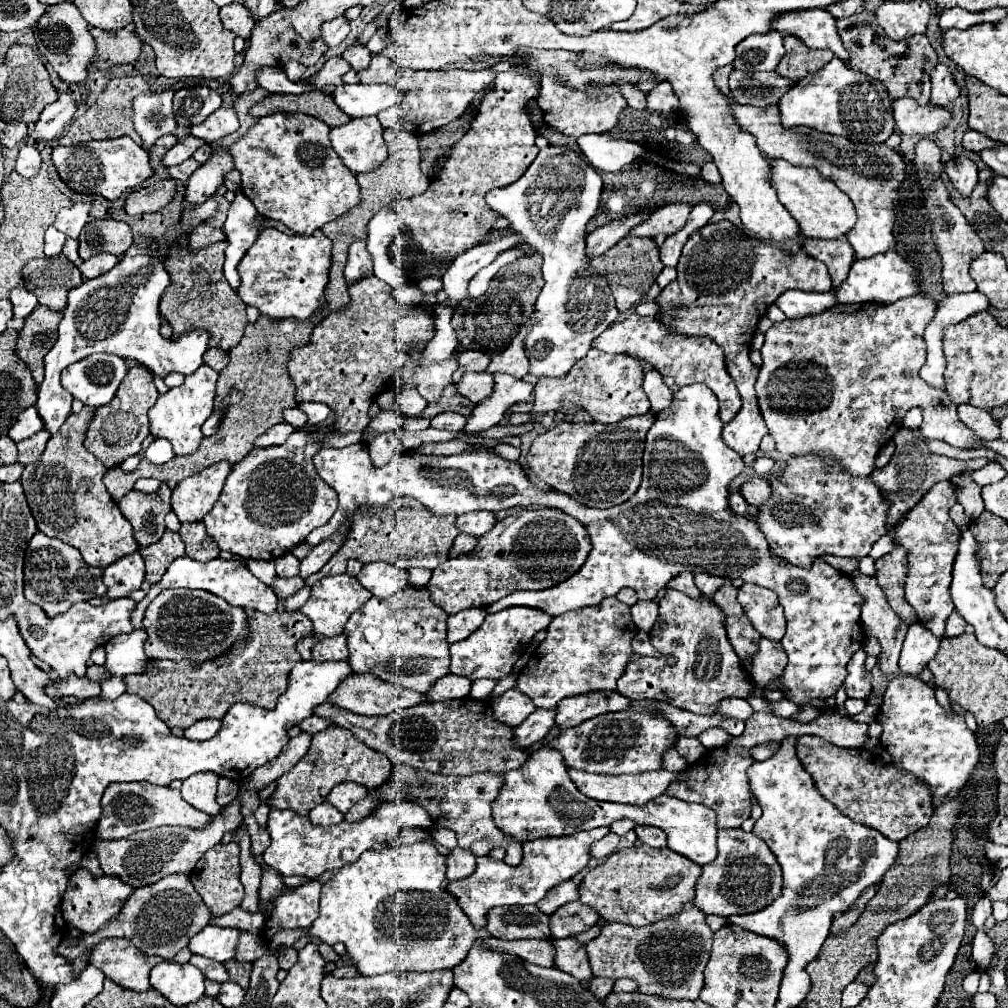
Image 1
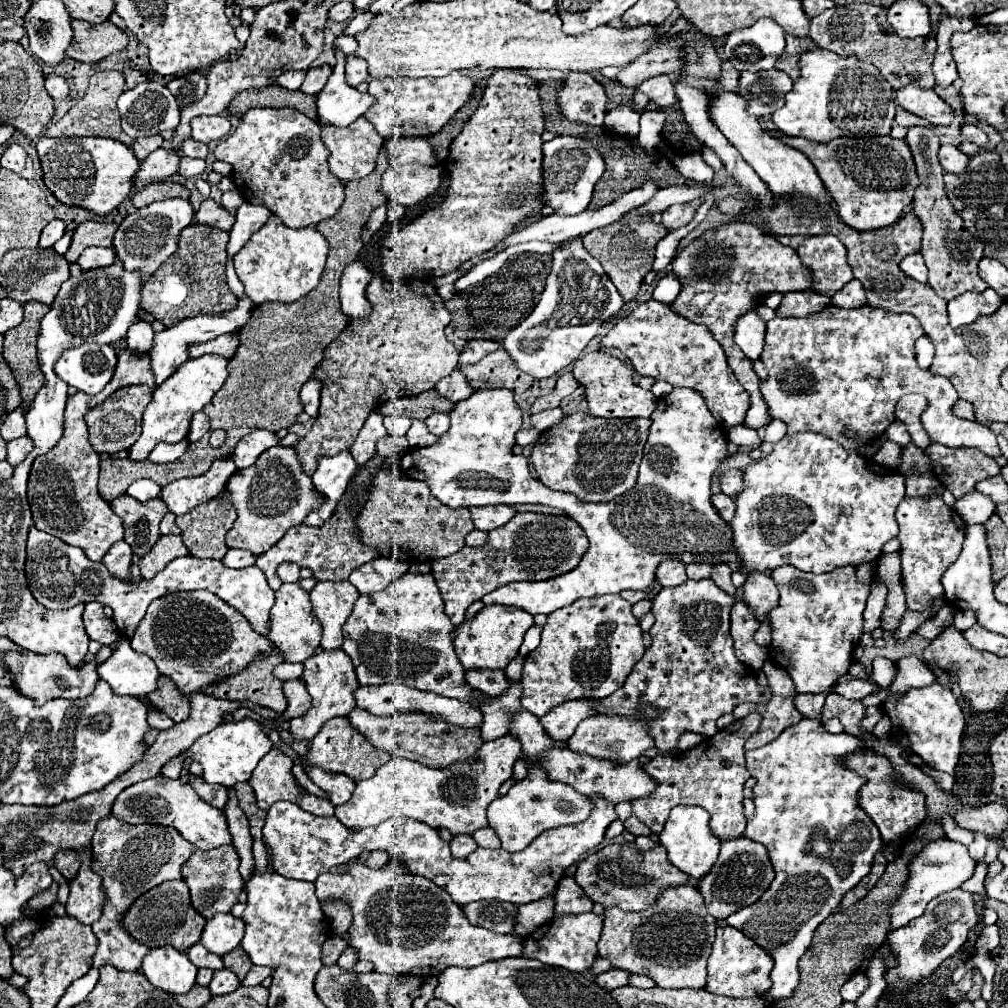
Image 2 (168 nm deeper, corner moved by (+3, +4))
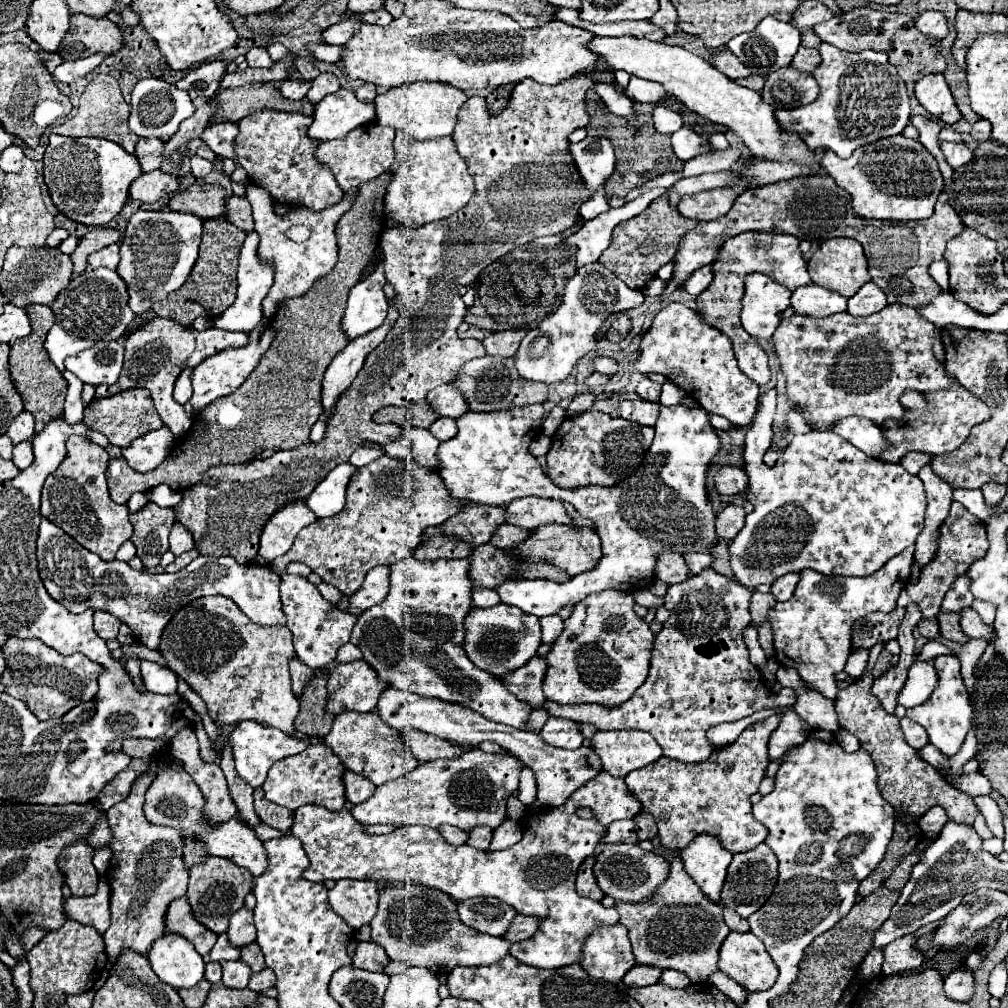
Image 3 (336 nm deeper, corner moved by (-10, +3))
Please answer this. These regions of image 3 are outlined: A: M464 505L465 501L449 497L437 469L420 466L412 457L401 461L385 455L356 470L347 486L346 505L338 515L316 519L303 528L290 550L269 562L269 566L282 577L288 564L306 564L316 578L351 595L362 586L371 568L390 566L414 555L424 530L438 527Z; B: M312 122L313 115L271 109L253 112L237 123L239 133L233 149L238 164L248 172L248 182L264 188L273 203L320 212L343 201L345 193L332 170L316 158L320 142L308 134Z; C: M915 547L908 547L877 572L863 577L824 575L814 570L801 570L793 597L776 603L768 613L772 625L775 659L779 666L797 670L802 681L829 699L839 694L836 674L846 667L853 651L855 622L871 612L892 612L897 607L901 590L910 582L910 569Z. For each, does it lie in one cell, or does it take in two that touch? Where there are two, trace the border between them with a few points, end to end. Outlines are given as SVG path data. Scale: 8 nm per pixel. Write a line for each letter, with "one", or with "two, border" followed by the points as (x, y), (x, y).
A: one
B: one
C: one

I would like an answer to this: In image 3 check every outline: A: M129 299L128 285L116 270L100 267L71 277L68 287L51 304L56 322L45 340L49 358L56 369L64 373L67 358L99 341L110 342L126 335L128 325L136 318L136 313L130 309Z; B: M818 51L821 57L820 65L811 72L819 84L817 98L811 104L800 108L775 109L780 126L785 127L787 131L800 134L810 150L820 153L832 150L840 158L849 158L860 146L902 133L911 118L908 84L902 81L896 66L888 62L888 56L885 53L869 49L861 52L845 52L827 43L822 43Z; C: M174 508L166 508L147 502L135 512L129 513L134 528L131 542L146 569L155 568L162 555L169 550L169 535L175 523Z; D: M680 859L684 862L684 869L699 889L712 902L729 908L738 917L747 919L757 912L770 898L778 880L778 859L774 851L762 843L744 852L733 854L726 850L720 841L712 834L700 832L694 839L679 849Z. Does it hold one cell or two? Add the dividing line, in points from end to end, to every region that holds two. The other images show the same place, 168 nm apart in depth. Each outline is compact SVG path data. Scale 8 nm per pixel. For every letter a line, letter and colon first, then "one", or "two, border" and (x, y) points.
A: one
B: one
C: one
D: two, border (733, 854), (726, 868), (719, 895), (720, 902)

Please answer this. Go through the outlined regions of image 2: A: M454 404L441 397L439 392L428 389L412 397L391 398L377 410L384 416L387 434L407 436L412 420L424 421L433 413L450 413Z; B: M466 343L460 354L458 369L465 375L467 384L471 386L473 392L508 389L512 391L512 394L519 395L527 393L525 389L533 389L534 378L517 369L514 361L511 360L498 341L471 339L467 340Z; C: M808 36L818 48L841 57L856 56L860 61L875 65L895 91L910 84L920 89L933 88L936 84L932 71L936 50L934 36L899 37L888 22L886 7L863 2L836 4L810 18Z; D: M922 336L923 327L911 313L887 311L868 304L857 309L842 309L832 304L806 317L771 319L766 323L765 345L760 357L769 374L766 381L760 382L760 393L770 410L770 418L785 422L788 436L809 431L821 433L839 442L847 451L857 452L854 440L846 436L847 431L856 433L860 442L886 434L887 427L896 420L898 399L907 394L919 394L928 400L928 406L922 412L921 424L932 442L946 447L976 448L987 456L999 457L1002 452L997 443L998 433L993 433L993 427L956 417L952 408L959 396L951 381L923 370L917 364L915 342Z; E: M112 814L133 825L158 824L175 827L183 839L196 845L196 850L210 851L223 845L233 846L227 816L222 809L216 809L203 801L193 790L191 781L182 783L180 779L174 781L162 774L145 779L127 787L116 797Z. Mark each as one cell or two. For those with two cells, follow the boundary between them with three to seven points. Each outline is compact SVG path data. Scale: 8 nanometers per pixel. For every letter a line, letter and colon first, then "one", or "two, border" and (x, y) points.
A: two, border (384, 416), (405, 415), (411, 420)
B: two, border (500, 345), (475, 362), (459, 364)
C: one
D: one
E: one

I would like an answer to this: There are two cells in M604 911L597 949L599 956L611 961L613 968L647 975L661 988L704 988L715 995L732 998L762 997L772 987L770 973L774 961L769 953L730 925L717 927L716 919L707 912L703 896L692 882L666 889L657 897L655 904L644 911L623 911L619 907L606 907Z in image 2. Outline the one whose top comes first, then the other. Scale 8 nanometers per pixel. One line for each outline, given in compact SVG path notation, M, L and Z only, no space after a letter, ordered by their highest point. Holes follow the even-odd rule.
M692 882L666 889L655 904L644 911L623 911L606 907L598 954L611 961L613 968L647 975L665 989L706 986L707 959L718 929L716 919L707 912L703 896Z
M730 925L718 927L711 955L707 959L708 974L704 989L715 995L732 998L762 997L772 987L770 973L773 965L769 953L755 944L755 941L743 936L743 933Z

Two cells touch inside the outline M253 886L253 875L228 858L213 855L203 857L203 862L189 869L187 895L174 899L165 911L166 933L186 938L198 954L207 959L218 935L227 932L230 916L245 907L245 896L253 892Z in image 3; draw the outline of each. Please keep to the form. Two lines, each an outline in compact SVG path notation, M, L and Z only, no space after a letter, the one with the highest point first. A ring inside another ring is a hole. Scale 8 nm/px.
M209 855L203 857L203 862L189 869L188 901L192 911L205 929L210 929L217 935L226 933L230 916L245 907L245 896L253 892L253 875L248 870L234 864L228 858Z
M187 895L174 899L168 905L165 911L164 927L166 933L178 934L189 940L204 959L207 959L218 939L216 933L205 929L203 924L196 919Z

